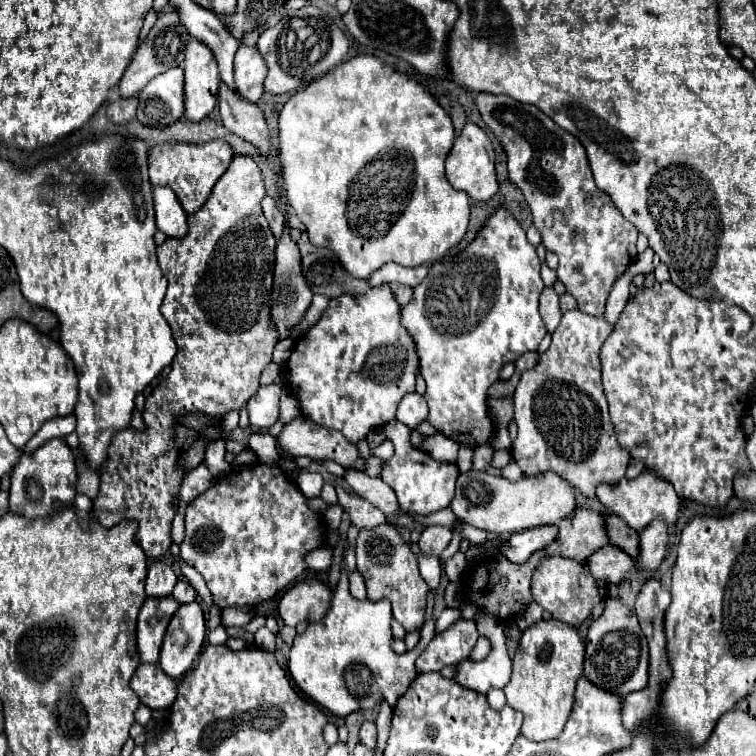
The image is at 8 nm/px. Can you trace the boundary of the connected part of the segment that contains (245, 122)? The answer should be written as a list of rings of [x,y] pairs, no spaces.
[[[220,82],[218,106],[220,106],[222,124],[230,132],[252,142],[262,154],[266,154],[266,156],[270,154],[268,126],[266,126],[264,114],[260,112],[260,108],[256,104],[246,102],[232,88],[228,88],[224,82]]]

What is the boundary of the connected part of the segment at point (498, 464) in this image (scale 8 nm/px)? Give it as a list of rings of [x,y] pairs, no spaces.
[[[496,450],[494,452],[494,456],[492,456],[492,464],[494,464],[494,468],[498,468],[498,470],[502,470],[504,466],[508,466],[510,462],[512,462],[514,458],[512,458],[512,454],[510,454],[510,450]]]

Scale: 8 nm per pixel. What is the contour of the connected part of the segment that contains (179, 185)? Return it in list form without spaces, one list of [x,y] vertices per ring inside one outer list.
[[[212,140],[206,144],[188,144],[188,142],[176,142],[176,144],[158,144],[150,150],[150,182],[156,186],[168,186],[174,190],[178,202],[188,214],[194,214],[202,208],[206,202],[210,190],[218,182],[218,178],[226,172],[234,158],[232,148],[222,140]]]

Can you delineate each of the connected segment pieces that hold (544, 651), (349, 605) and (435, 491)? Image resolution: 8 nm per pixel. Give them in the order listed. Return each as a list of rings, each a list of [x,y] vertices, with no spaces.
[[[540,620],[520,638],[516,656],[512,658],[512,680],[506,684],[504,694],[510,708],[524,714],[522,736],[534,742],[558,738],[570,716],[576,682],[582,676],[584,642],[576,628],[558,620]]]
[[[342,574],[336,586],[332,608],[318,624],[310,624],[304,634],[294,638],[288,658],[288,670],[296,686],[306,698],[330,712],[332,716],[348,716],[358,710],[374,708],[380,698],[386,698],[390,706],[406,692],[416,672],[416,658],[420,656],[435,635],[434,616],[426,620],[421,629],[417,646],[406,654],[392,650],[392,610],[390,602],[356,600],[348,592],[348,580]]]
[[[398,420],[388,422],[382,430],[384,430],[386,438],[394,444],[396,452],[394,452],[394,456],[390,460],[382,462],[380,480],[384,480],[396,492],[400,510],[406,512],[406,514],[428,516],[432,512],[448,508],[452,498],[454,498],[454,482],[456,482],[458,474],[460,474],[458,466],[434,460],[428,454],[422,454],[422,450],[414,448],[412,440],[410,440],[412,430],[406,424],[398,422]]]

